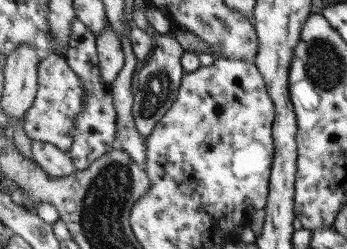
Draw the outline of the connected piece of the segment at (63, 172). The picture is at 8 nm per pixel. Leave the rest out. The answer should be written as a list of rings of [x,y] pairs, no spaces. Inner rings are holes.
[[[32,142],[33,159],[51,179],[65,179],[77,171],[70,152],[64,152],[52,143]]]

